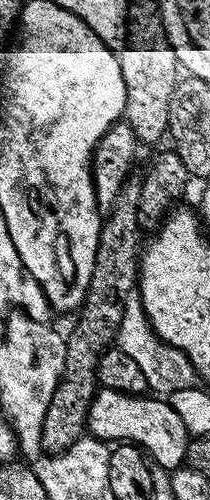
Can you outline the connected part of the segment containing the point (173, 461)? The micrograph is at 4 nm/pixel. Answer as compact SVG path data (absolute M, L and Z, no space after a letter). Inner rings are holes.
M98 390L87 412L85 427L89 435L99 442L125 442L137 444L157 467L167 470L181 468L186 463L186 447L192 438L186 431L180 414L162 398L149 395L130 395L116 390Z

